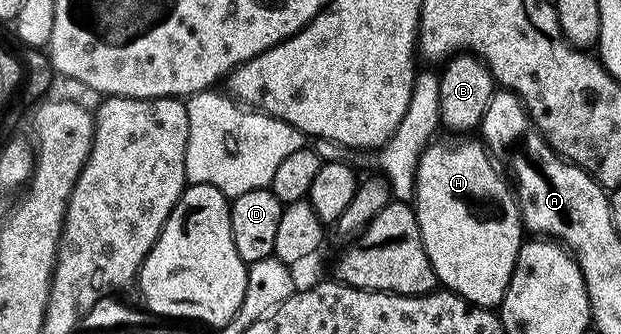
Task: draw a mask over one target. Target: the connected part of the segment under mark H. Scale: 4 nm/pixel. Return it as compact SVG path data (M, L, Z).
M479 140L463 142L460 146L431 146L424 154L422 151L418 155L413 199L421 240L425 244L425 252L429 256L429 264L435 270L436 279L471 305L488 308L497 308L503 302L509 280L515 271L519 250L525 241L519 199L508 179L499 175L494 164L486 145Z

